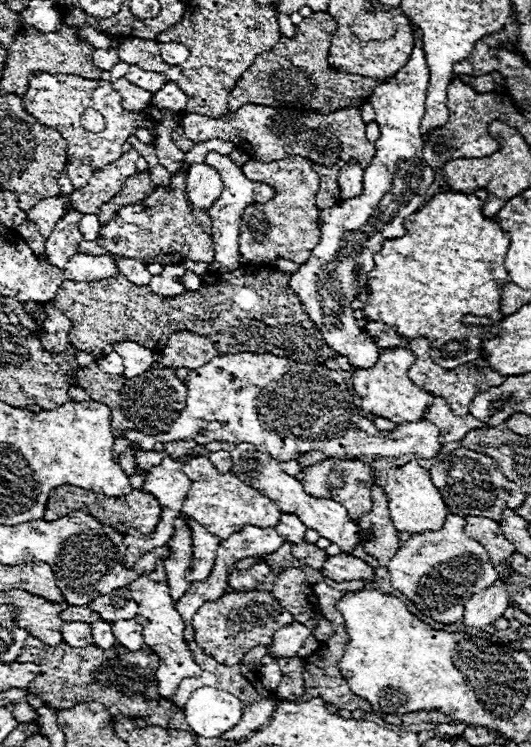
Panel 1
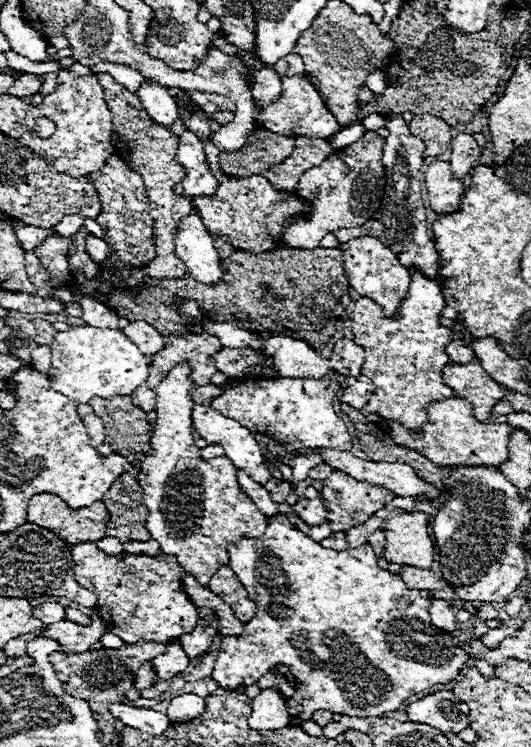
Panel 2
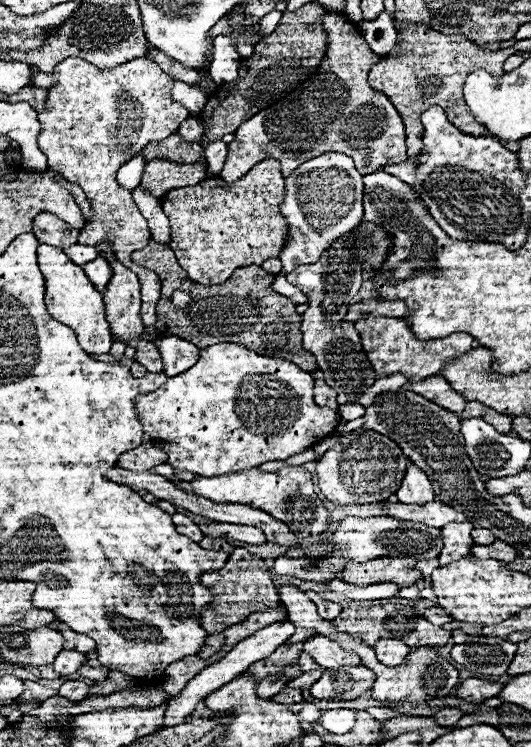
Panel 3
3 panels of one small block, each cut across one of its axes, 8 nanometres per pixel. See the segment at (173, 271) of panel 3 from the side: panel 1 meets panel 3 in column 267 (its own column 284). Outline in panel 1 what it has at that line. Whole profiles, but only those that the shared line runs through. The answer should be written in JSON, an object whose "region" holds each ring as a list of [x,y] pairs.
{"region":[[[244,264],[232,272],[210,272],[202,278],[200,290],[184,290],[178,296],[166,298],[154,294],[150,286],[136,286],[128,282],[122,274],[118,274],[94,282],[68,280],[58,288],[52,306],[64,310],[64,314],[68,314],[72,322],[72,330],[68,334],[70,344],[86,352],[102,352],[104,346],[122,340],[134,340],[152,352],[160,352],[166,346],[168,336],[172,332],[192,330],[194,334],[208,336],[220,354],[272,352],[276,356],[286,356],[302,364],[326,364],[328,360],[338,358],[338,354],[326,346],[320,330],[316,328],[316,324],[312,324],[312,320],[302,308],[302,302],[298,300],[298,294],[288,286],[288,282],[290,282],[290,274],[284,274],[274,266]]]}

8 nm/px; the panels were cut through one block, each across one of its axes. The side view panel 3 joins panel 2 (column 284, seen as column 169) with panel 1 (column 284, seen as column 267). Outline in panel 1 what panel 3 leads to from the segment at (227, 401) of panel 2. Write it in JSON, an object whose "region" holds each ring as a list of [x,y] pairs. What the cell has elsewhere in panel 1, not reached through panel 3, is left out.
{"region":[[[238,352],[214,356],[204,366],[190,370],[184,380],[188,388],[186,408],[176,418],[172,430],[168,434],[158,434],[152,442],[174,442],[176,438],[192,438],[198,444],[210,442],[250,442],[256,448],[262,448],[266,454],[276,458],[278,462],[296,460],[300,454],[310,450],[320,450],[332,458],[356,458],[364,454],[374,456],[400,456],[400,454],[416,454],[418,458],[436,458],[442,444],[438,442],[438,428],[426,420],[420,422],[404,422],[396,426],[390,434],[380,432],[374,424],[364,416],[360,408],[356,408],[350,400],[348,386],[344,378],[326,366],[306,366],[294,362],[286,356],[274,354],[254,354],[254,352]]]}

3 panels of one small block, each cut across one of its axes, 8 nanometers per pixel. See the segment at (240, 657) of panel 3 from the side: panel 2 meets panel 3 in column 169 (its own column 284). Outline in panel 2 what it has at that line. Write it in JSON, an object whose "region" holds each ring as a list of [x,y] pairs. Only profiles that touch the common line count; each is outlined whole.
{"region":[[[262,690],[252,700],[252,714],[248,718],[248,726],[252,726],[252,730],[280,730],[288,724],[286,700],[274,690]]]}

